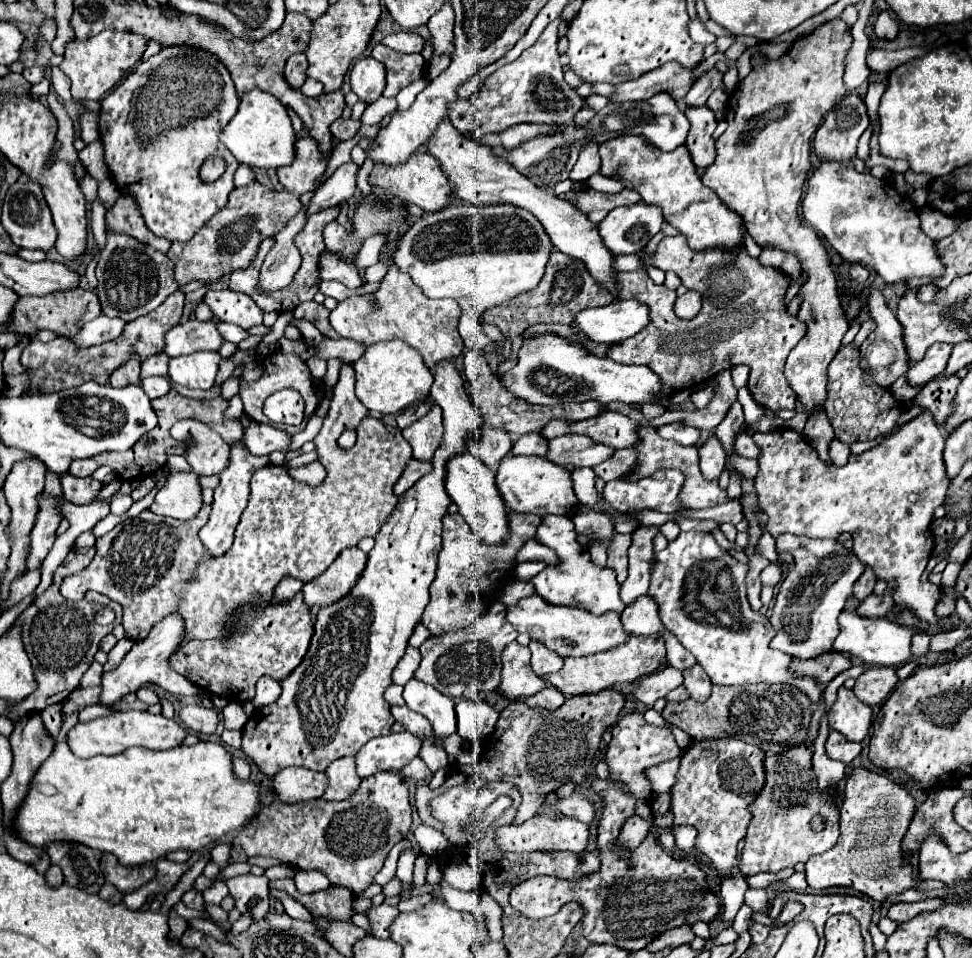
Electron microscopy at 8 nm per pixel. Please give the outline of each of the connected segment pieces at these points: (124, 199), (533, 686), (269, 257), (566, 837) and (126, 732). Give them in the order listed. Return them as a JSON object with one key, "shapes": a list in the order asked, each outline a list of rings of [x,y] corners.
{"shapes":[[[[120,196],[114,206],[106,212],[106,232],[108,234],[128,234],[134,240],[152,246],[154,250],[166,254],[170,250],[170,242],[154,236],[138,212],[138,206],[130,196]]],[[[518,642],[506,646],[506,650],[502,652],[502,664],[502,682],[498,690],[508,700],[516,700],[520,696],[534,696],[548,686],[548,682],[536,676],[530,668],[530,650],[520,646]]],[[[298,212],[278,236],[274,236],[274,246],[266,254],[266,260],[260,270],[260,284],[266,292],[278,290],[282,286],[288,286],[292,282],[294,272],[298,270],[298,264],[302,262],[298,248],[294,246],[294,236],[304,228],[306,216],[304,212]]],[[[536,814],[530,820],[526,820],[524,824],[518,826],[502,826],[498,828],[498,836],[496,836],[496,844],[502,850],[510,850],[510,852],[532,852],[532,850],[568,850],[574,854],[580,854],[586,850],[588,846],[588,826],[574,820],[574,818],[558,818],[552,820],[546,814]]],[[[124,710],[106,718],[96,718],[86,724],[76,724],[68,732],[68,746],[76,756],[92,758],[96,754],[120,754],[132,746],[146,746],[152,750],[170,750],[180,746],[186,738],[186,730],[174,718],[152,716],[140,710]]]]}

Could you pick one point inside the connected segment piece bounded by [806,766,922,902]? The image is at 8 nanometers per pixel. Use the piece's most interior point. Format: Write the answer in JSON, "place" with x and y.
{"place":[876,813]}

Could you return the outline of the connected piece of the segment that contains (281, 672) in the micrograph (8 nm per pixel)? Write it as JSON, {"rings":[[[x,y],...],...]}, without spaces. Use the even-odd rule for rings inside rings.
{"rings":[[[302,592],[286,602],[270,600],[258,604],[258,608],[256,604],[246,604],[238,614],[242,614],[238,616],[242,618],[242,624],[238,624],[238,630],[234,628],[226,638],[190,640],[180,644],[180,648],[170,656],[170,668],[210,694],[224,696],[232,702],[236,702],[236,698],[238,702],[248,702],[254,696],[254,684],[260,676],[268,674],[282,680],[298,666],[308,650],[314,628]]]}

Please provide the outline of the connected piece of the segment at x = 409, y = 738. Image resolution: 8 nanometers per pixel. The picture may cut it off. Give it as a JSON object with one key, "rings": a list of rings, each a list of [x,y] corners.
{"rings":[[[398,732],[370,740],[356,756],[360,778],[368,778],[380,770],[400,772],[422,748],[420,736],[412,732]]]}

